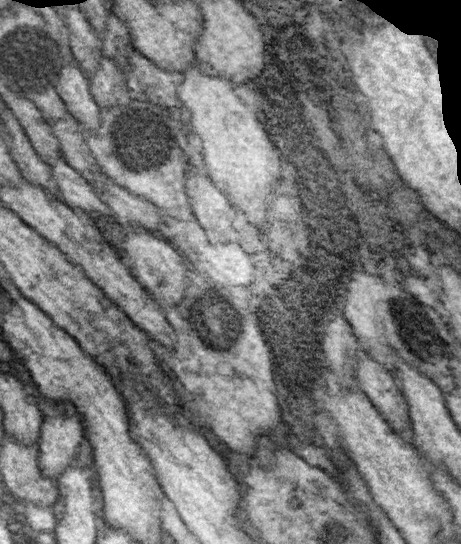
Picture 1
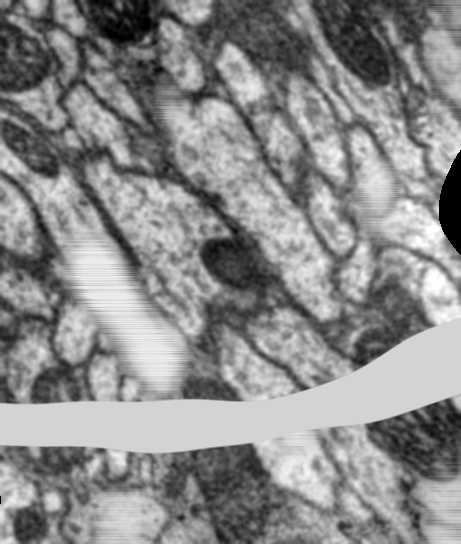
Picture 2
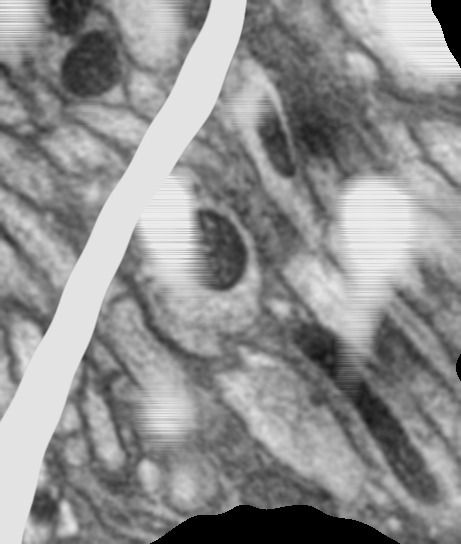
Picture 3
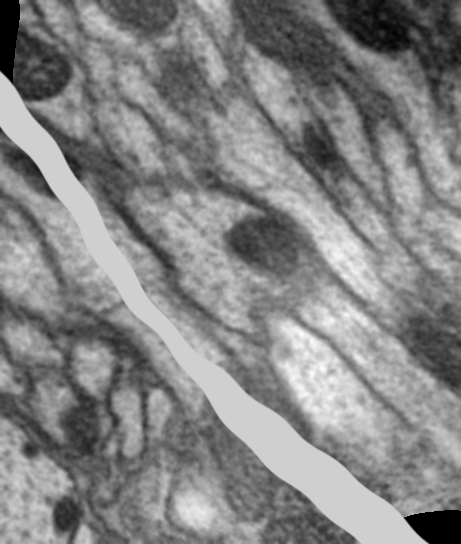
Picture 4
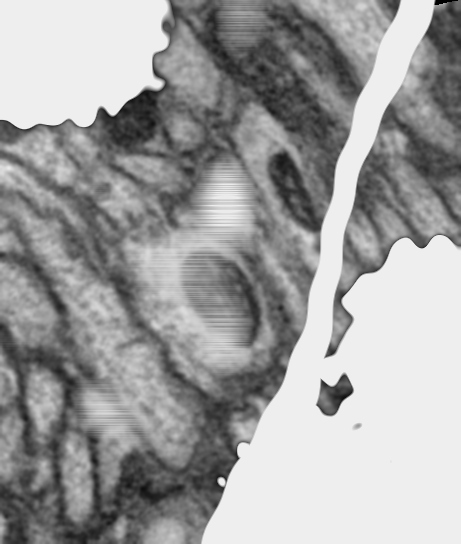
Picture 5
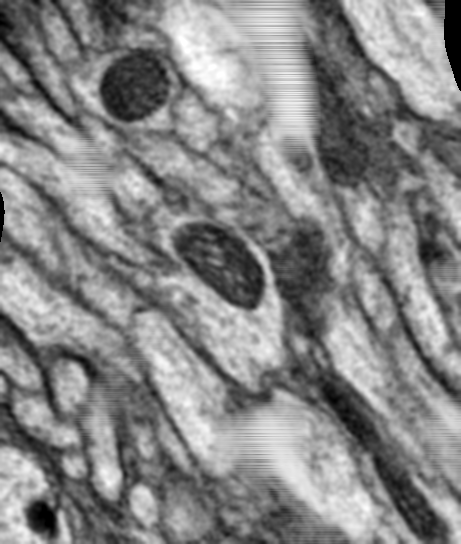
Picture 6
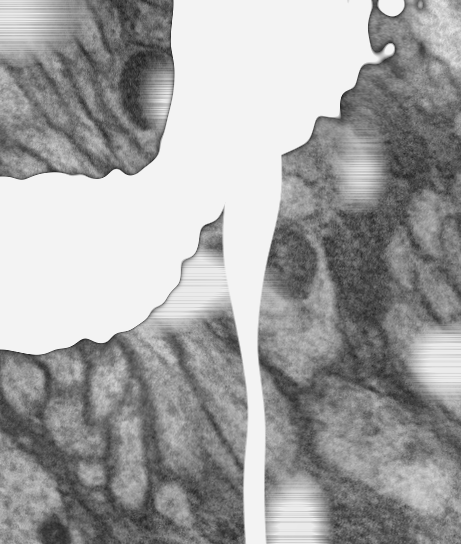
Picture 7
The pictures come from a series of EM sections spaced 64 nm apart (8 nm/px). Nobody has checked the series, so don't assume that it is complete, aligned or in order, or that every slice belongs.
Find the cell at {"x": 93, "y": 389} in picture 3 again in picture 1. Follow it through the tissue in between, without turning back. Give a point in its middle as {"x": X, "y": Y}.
{"x": 76, "y": 534}

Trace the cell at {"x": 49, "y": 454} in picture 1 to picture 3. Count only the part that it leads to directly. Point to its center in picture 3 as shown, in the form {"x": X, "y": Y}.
{"x": 27, "y": 341}

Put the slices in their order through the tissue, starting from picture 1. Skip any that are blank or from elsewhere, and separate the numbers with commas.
1, 7, 6, 3, 5, 4, 2

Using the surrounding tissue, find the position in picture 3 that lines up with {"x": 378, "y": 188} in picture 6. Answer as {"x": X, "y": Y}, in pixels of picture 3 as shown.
{"x": 348, "y": 168}

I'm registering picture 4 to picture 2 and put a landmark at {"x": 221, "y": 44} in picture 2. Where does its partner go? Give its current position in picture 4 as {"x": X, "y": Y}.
{"x": 235, "y": 35}

